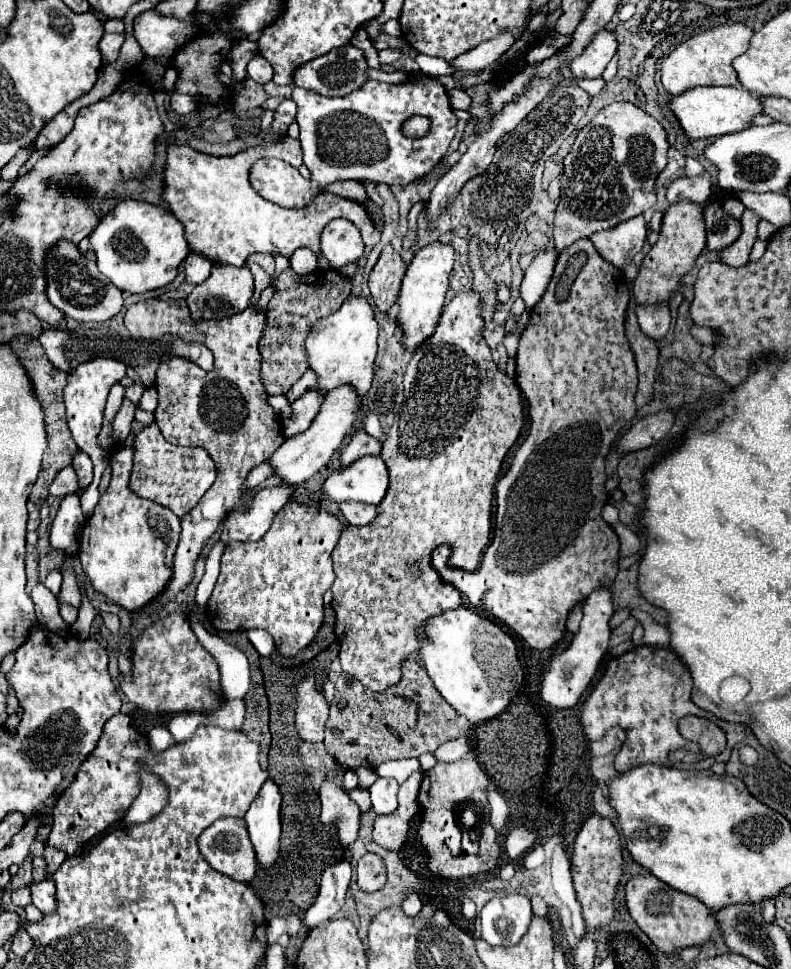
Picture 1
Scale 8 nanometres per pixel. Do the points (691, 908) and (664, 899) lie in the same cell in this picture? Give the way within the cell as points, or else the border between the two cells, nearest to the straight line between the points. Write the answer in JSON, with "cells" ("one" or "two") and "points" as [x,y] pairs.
{"cells":"one","points":[[682,897]]}

